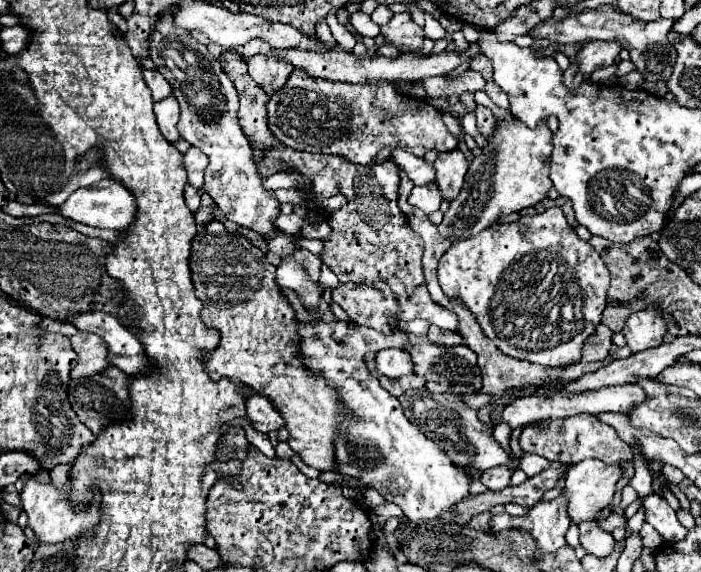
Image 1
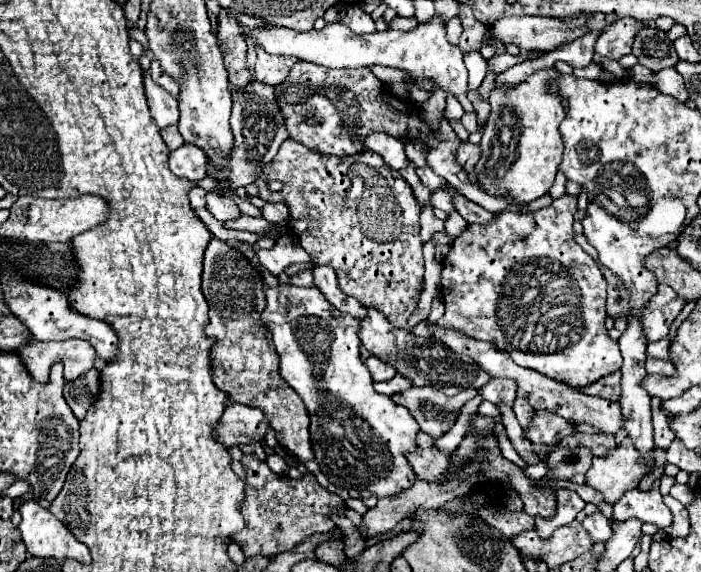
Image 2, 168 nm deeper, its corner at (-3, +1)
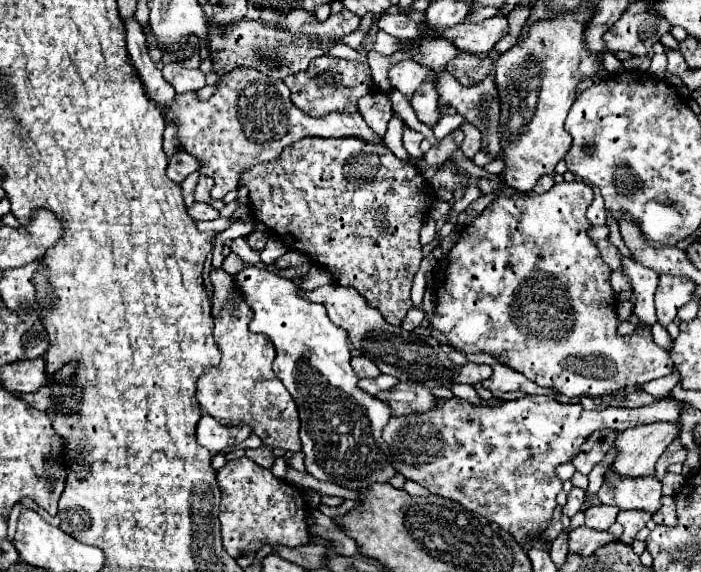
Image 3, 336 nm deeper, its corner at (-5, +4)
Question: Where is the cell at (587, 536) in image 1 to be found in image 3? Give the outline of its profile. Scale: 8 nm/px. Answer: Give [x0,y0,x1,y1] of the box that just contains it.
[586,506,618,530]

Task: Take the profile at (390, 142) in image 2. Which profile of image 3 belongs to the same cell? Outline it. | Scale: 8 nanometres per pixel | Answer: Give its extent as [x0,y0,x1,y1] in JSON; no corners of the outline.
[160,68,382,200]

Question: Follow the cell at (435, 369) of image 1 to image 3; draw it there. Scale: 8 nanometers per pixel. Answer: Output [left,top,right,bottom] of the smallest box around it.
[298,284,492,388]

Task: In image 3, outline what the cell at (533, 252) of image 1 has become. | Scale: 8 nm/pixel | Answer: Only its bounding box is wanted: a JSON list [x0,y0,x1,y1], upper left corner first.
[432,182,674,398]

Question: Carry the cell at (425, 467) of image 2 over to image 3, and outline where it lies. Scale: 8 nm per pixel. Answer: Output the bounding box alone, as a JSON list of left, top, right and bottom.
[382,396,682,544]

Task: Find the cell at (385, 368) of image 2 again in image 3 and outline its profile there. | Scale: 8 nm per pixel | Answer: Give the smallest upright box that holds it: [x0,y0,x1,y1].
[350,356,380,378]

